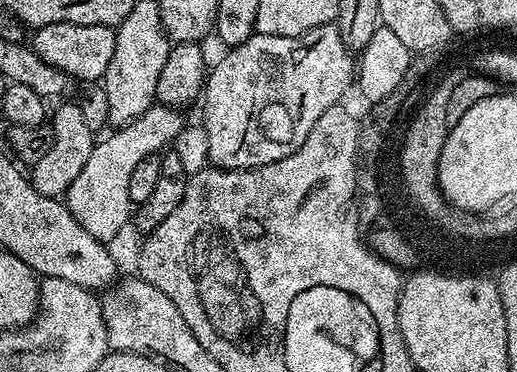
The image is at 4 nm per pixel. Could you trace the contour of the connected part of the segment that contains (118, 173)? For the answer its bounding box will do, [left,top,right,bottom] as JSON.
[67,104,183,244]

